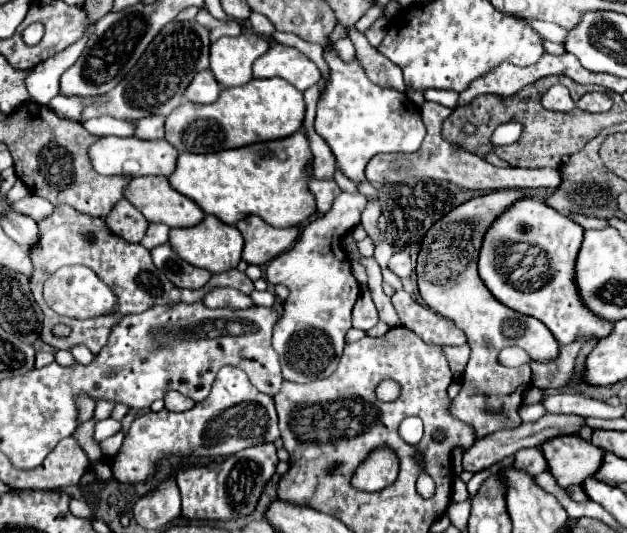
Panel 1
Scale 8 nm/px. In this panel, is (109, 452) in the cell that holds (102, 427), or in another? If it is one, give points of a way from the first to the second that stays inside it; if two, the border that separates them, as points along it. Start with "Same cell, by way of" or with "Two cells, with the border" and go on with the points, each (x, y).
Two cells, with the border (100, 443), (107, 437), (113, 436), (115, 433), (118, 433), (122, 430)

